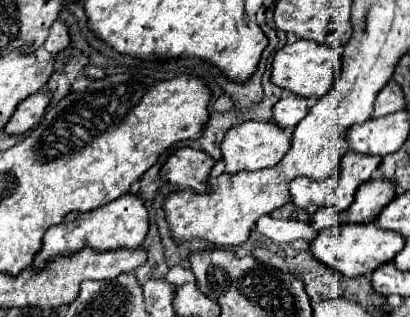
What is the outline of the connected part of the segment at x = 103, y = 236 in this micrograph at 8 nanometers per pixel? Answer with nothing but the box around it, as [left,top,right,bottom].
[33,193,149,269]

